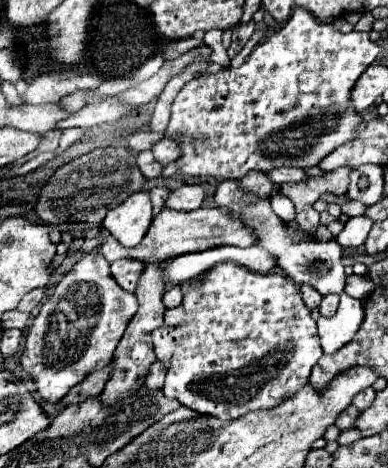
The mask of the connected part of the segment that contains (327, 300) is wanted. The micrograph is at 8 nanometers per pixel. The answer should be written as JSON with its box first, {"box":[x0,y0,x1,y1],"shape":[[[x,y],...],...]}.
{"box":[319,294,339,316],"shape":[[[335,294],[323,296],[323,300],[321,300],[321,304],[319,304],[321,316],[331,316],[331,314],[335,314],[337,304],[339,304],[339,296],[335,296]]]}

